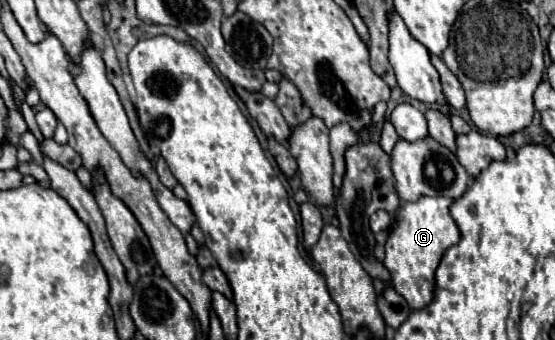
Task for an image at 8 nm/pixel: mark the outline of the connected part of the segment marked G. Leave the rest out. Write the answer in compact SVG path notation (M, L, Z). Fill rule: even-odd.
M420 197L414 203L404 203L392 223L390 235L386 239L386 259L384 267L390 273L392 287L408 301L412 309L422 309L432 301L434 295L434 271L450 245L460 241L460 231L452 223L450 215L452 201L448 197Z

